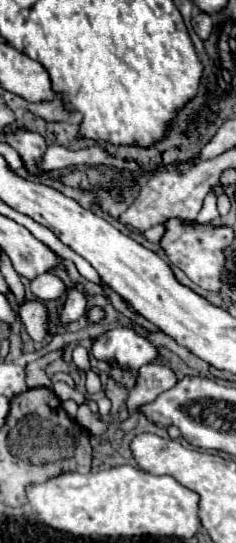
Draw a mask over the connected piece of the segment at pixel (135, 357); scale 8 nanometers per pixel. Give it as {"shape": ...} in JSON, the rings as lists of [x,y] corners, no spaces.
{"shape":[[[135,329],[121,333],[121,341],[117,339],[117,333],[115,337],[109,337],[109,333],[99,335],[95,339],[95,345],[91,347],[91,353],[95,359],[109,365],[111,379],[125,389],[135,387],[139,369],[143,365],[153,363],[161,357],[159,349]]]}

